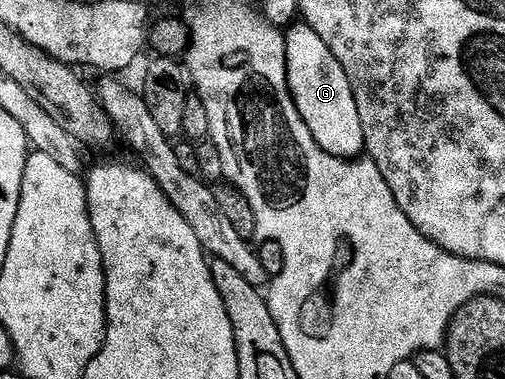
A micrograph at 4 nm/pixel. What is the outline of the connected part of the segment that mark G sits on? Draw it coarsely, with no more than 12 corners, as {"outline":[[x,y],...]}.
{"outline":[[286,28],[287,84],[313,141],[357,159],[365,133],[329,45]]}

